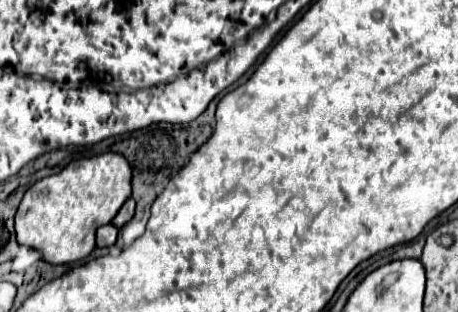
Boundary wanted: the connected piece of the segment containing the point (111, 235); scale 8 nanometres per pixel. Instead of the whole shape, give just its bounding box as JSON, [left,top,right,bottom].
[97,225,119,247]

